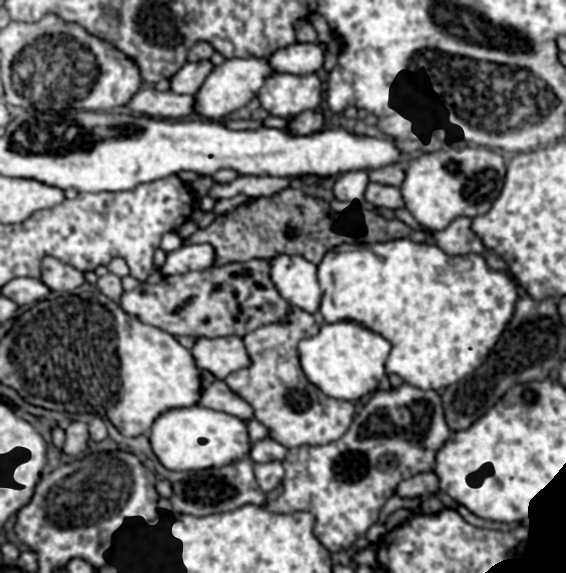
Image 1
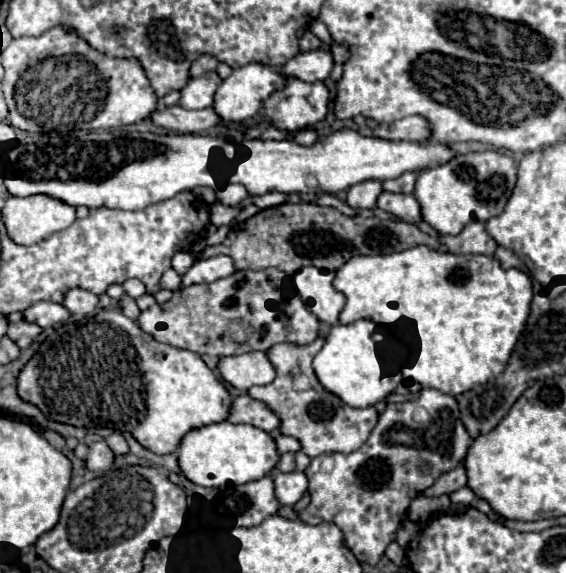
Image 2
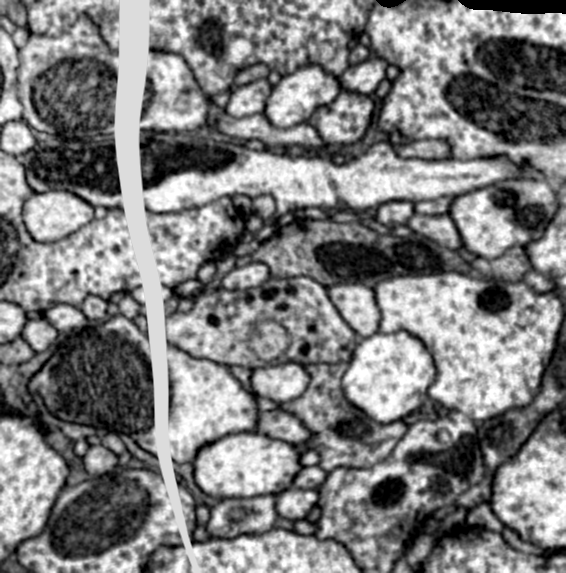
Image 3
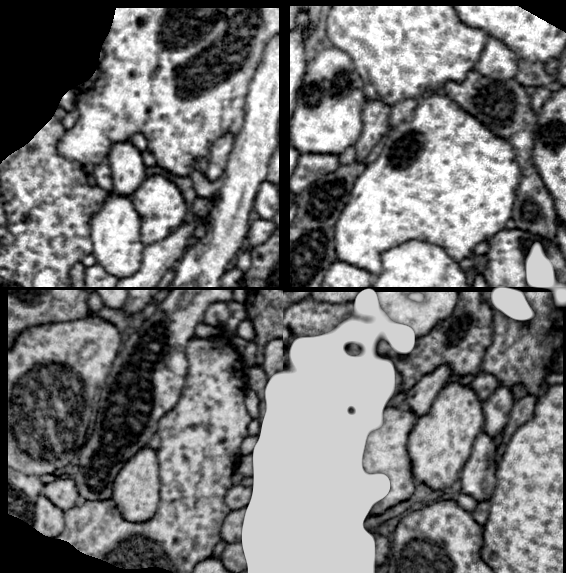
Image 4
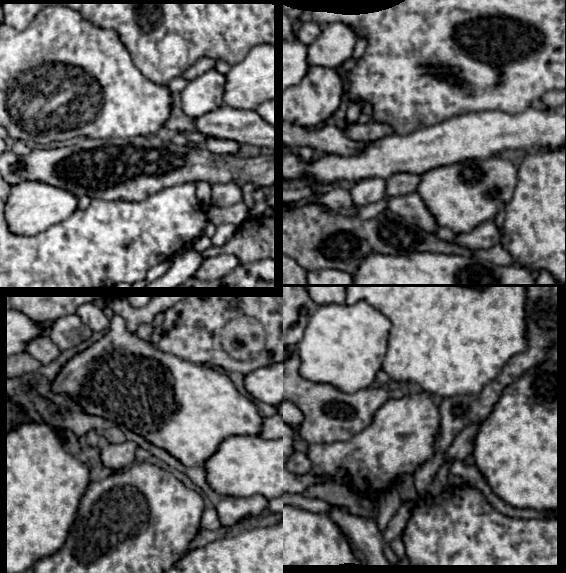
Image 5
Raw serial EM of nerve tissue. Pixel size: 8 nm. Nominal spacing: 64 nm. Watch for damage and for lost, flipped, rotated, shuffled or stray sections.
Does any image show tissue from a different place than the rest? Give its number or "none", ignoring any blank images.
none

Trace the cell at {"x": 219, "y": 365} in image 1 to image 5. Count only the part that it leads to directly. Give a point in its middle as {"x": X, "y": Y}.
{"x": 269, "y": 385}

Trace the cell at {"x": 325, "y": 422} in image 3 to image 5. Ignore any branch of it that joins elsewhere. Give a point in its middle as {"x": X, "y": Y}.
{"x": 331, "y": 416}

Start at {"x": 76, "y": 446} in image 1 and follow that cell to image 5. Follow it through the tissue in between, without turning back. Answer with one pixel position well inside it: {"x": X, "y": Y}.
{"x": 116, "y": 457}

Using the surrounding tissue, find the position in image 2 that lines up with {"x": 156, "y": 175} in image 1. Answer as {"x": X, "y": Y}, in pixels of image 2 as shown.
{"x": 166, "y": 192}

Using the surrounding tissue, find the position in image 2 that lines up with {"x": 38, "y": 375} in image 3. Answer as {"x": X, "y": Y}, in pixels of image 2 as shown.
{"x": 31, "y": 375}

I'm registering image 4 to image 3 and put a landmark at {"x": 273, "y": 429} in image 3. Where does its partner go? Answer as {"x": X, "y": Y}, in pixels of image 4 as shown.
{"x": 418, "y": 405}

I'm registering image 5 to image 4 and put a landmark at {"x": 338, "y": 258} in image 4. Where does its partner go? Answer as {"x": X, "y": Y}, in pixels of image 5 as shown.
{"x": 346, "y": 271}

